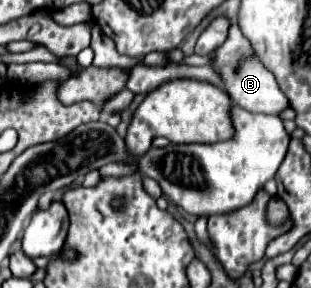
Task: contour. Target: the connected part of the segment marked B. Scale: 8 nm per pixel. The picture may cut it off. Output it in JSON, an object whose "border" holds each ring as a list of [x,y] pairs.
{"border":[[[232,22],[232,26],[230,26],[228,40],[216,50],[214,66],[218,66],[218,72],[222,74],[222,80],[224,80],[224,90],[230,94],[230,98],[236,102],[236,106],[240,106],[248,112],[274,114],[274,116],[278,116],[282,110],[286,110],[290,106],[286,94],[282,94],[282,90],[278,88],[274,76],[252,56],[250,44],[242,36],[236,22]]]}

